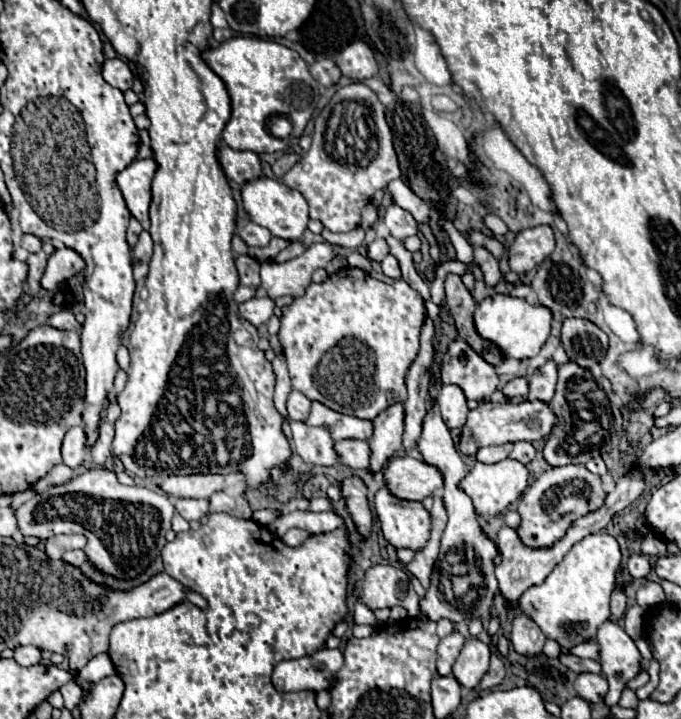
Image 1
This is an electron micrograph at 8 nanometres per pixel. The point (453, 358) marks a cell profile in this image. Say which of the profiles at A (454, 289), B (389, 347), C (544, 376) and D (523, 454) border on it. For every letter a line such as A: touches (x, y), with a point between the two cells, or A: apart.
A: touches (476, 352)
B: apart
C: apart
D: apart

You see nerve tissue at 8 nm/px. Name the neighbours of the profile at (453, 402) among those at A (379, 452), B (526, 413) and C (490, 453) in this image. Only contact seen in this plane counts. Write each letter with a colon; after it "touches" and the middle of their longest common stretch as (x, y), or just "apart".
A: apart
B: touches (466, 419)
C: apart

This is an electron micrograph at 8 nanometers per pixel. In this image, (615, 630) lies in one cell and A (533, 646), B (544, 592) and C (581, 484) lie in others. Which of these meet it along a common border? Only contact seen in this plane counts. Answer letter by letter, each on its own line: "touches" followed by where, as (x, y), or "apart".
A: apart
B: touches (599, 628)
C: apart

